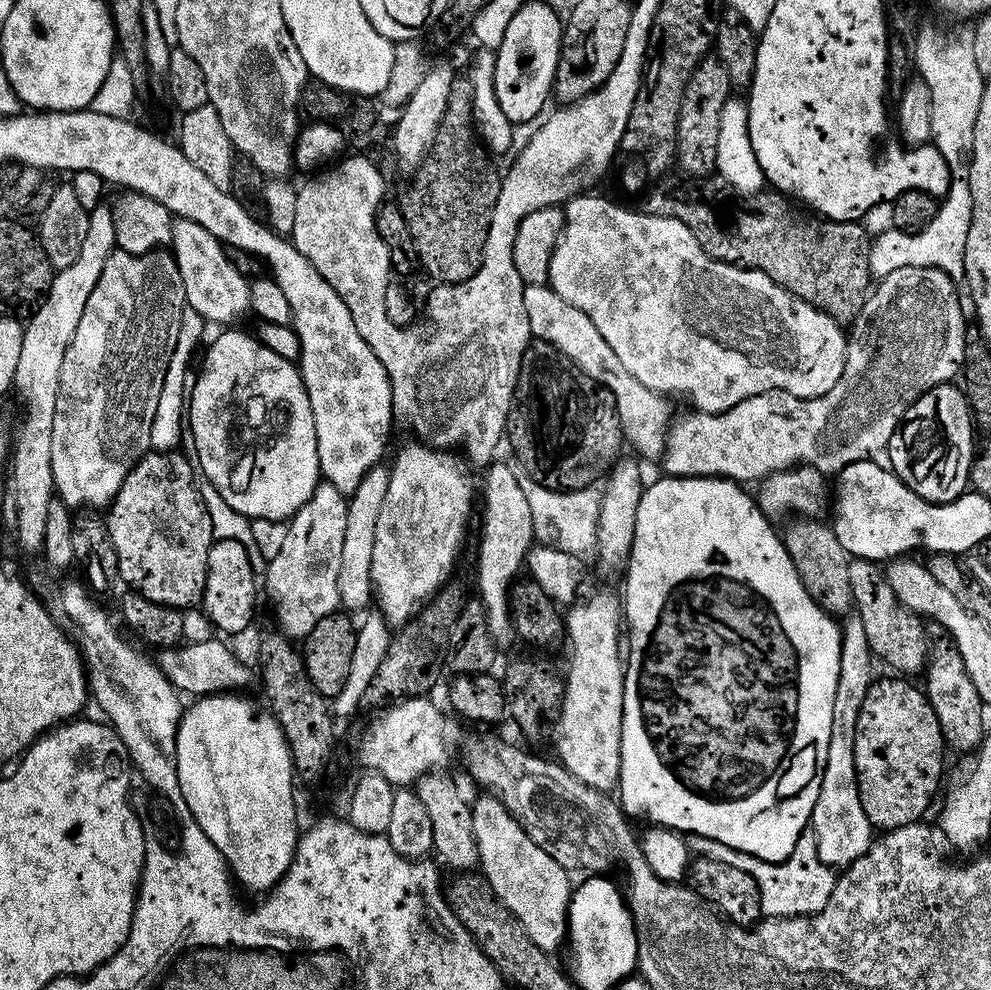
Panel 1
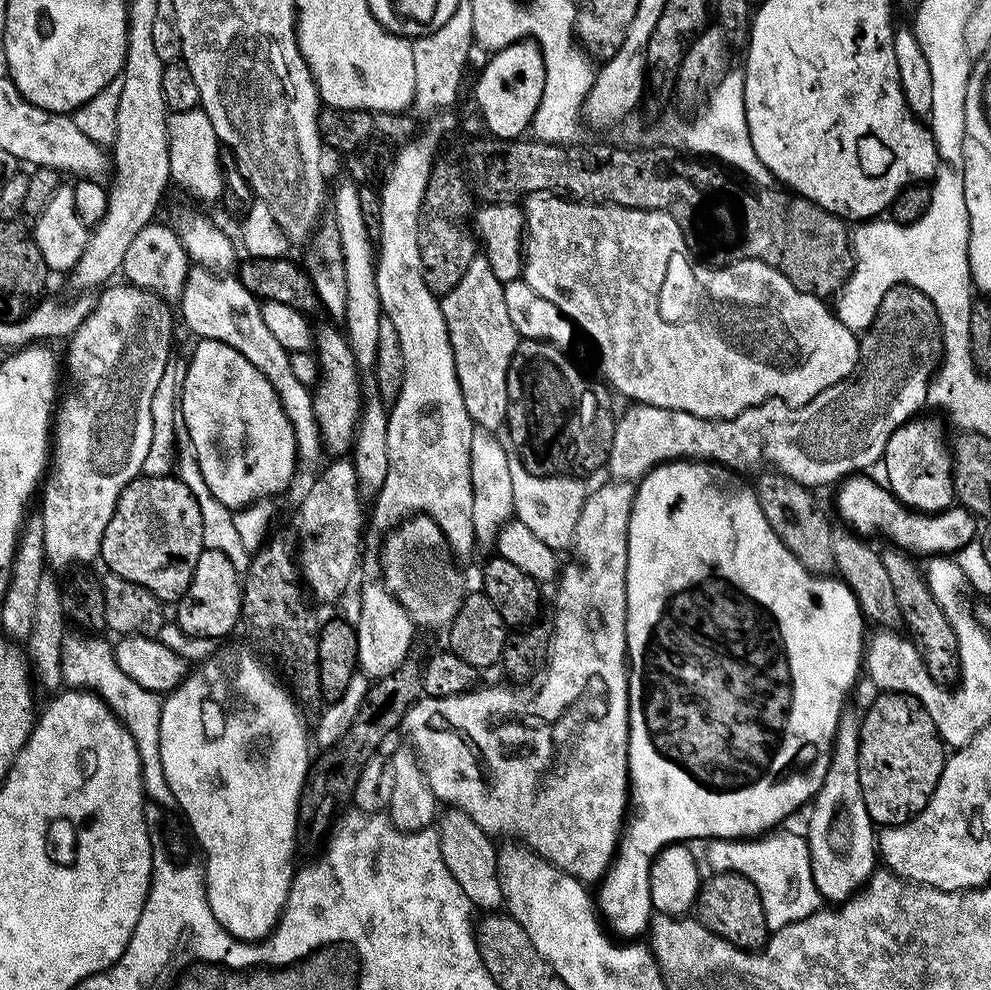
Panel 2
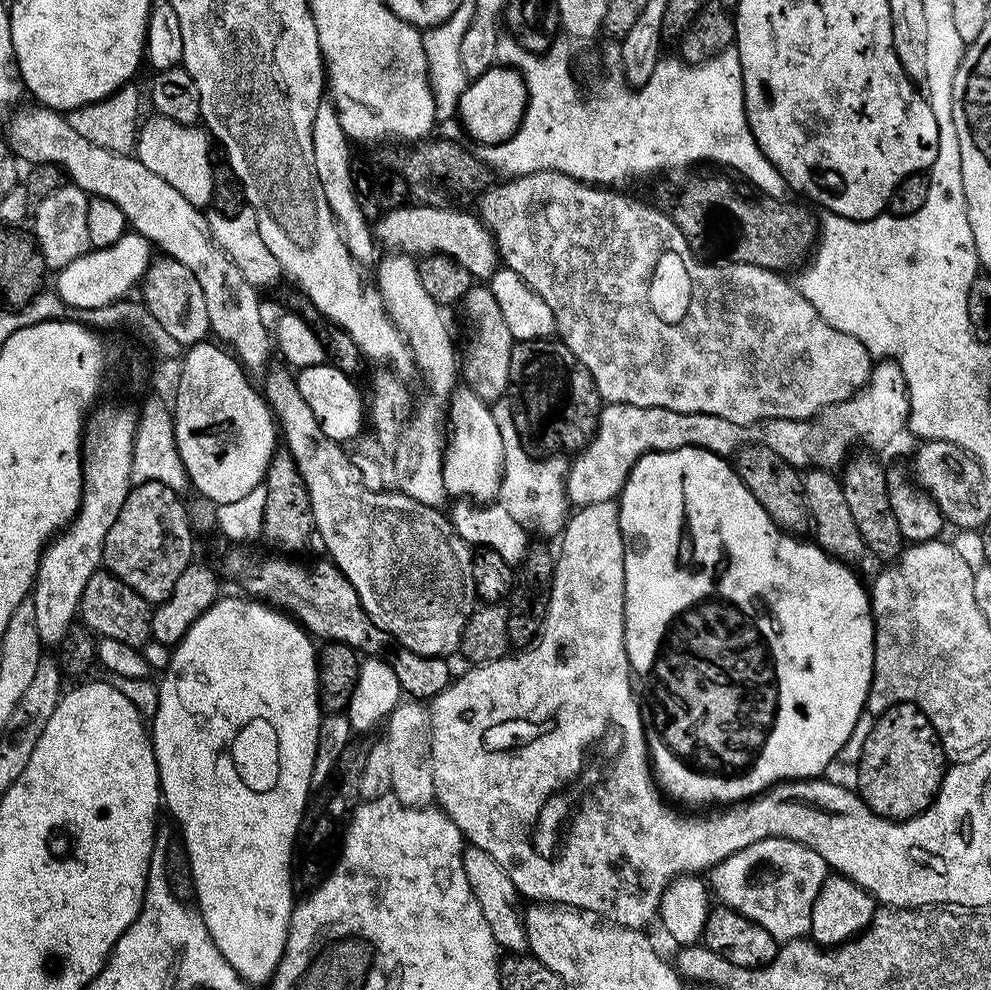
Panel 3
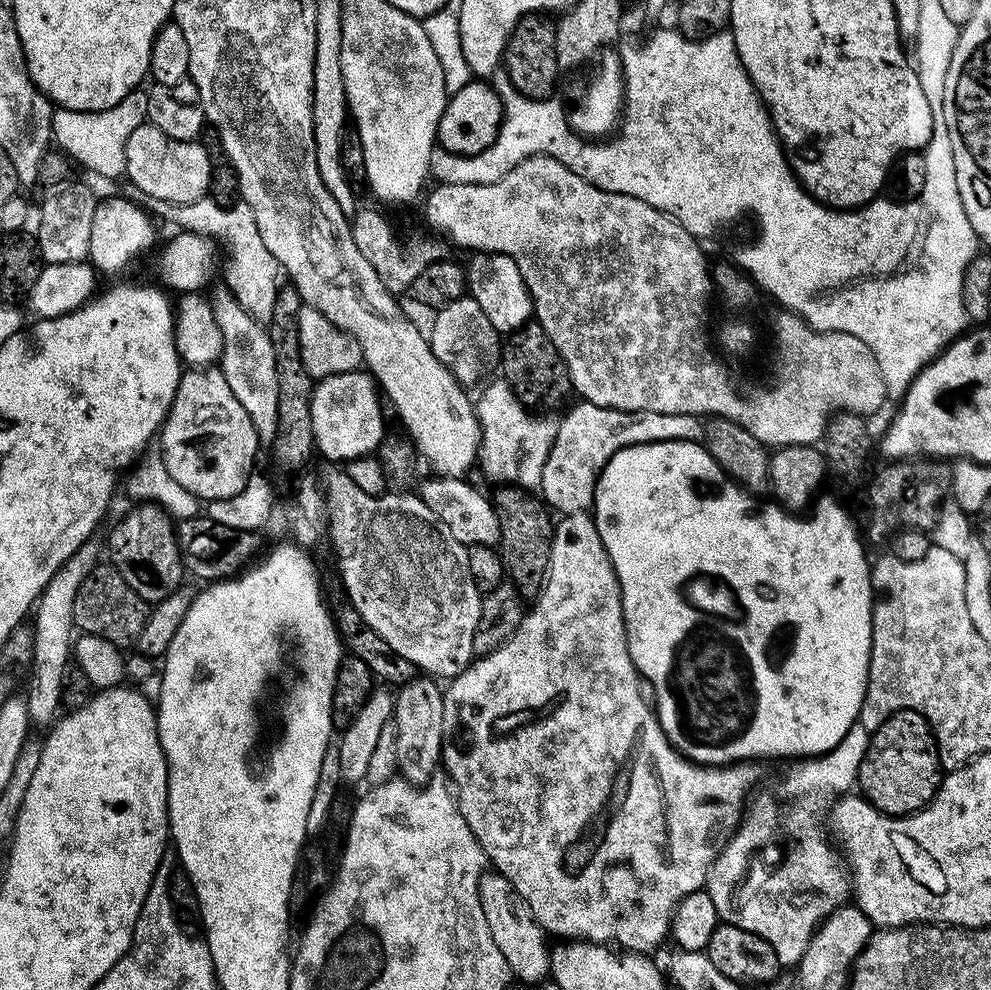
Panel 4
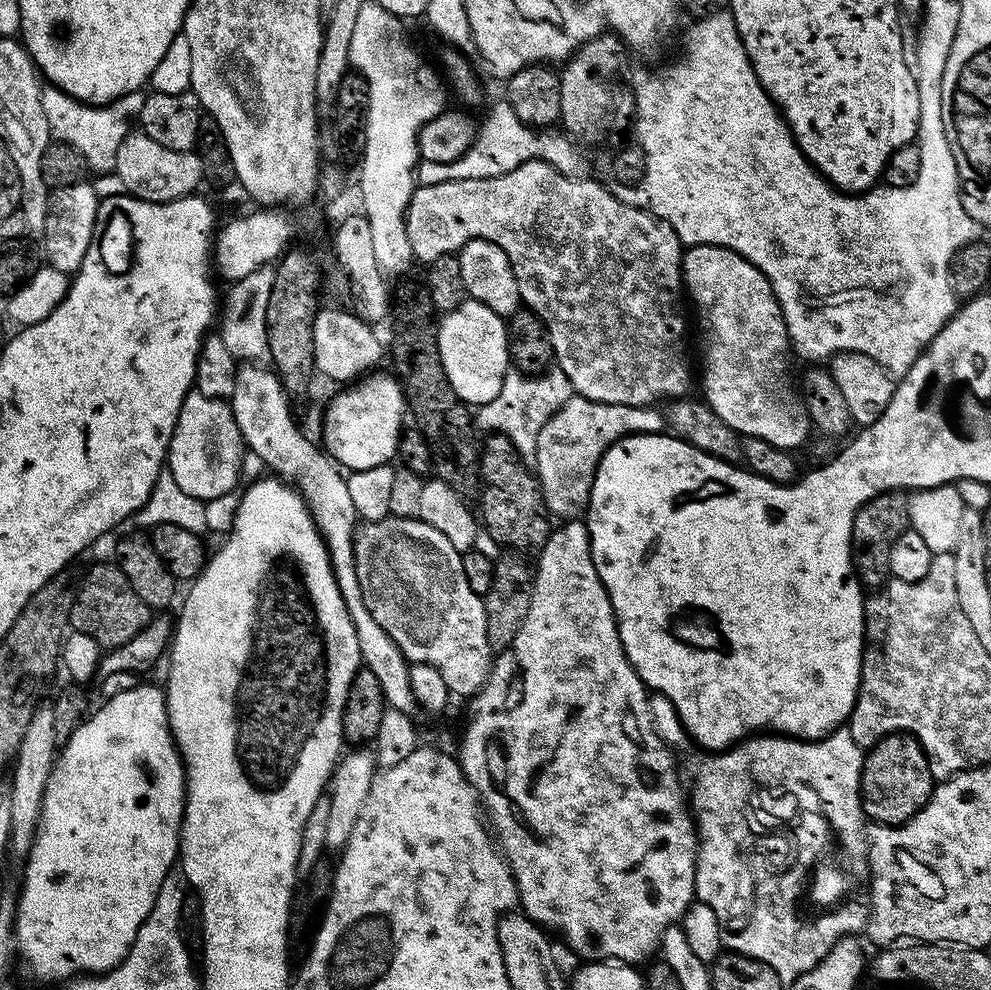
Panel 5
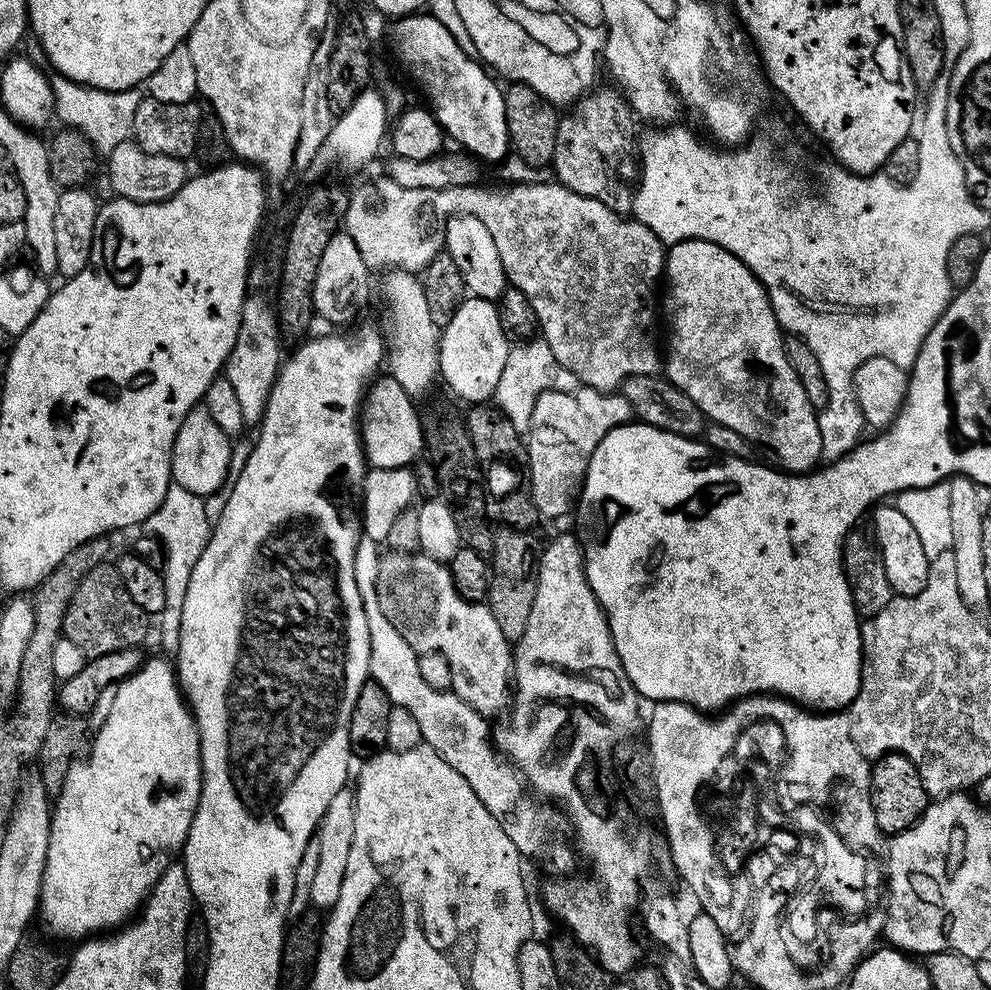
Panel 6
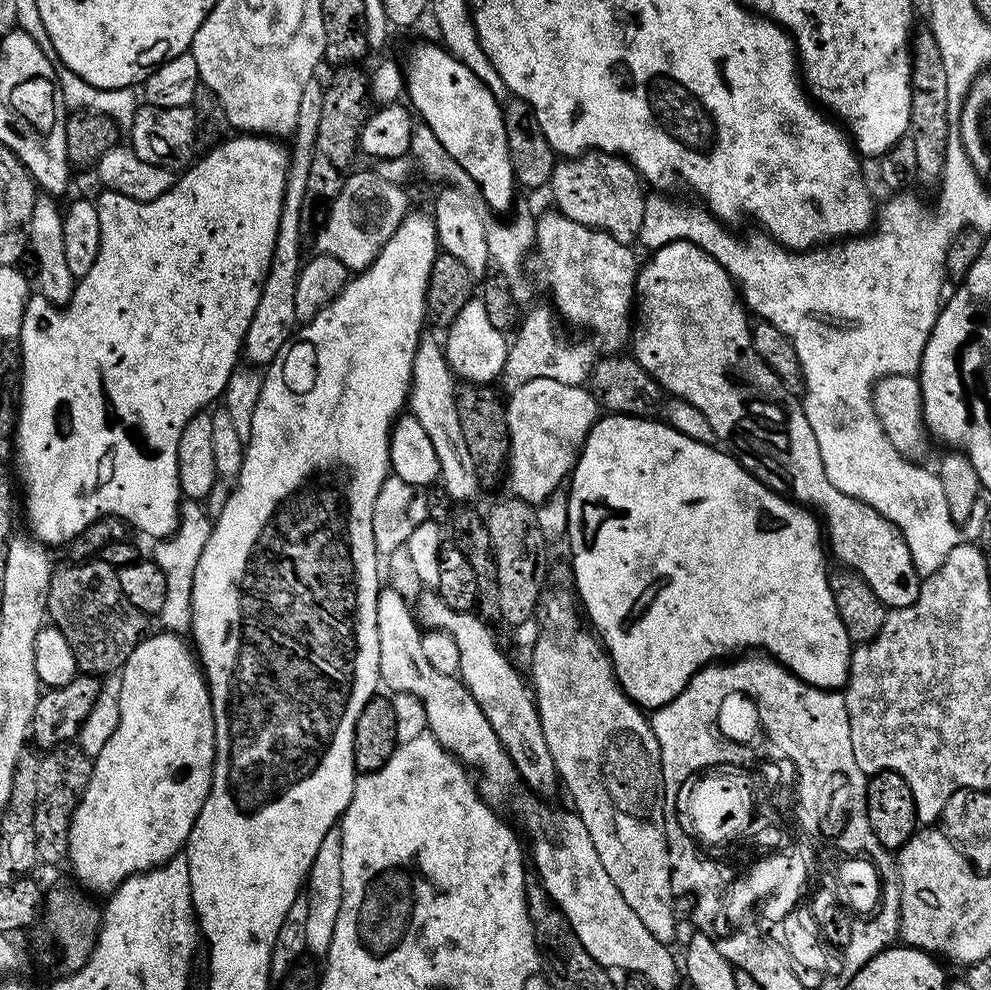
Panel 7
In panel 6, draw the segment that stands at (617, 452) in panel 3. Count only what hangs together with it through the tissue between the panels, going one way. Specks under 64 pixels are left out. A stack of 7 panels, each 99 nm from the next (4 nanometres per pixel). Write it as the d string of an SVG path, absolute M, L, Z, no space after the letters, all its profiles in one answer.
M580 386L572 393L548 390L537 397L524 441L531 498L543 519L558 518L573 511L589 460L599 442L610 430L632 419L632 407L627 398L616 392L600 392Z

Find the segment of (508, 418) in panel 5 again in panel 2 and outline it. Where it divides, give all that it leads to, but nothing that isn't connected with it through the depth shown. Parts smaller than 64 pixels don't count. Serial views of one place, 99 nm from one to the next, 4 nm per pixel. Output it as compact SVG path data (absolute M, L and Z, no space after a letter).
M514 448L507 449L508 467L512 479L512 494L515 519L521 520L530 530L534 530L534 538L542 538L546 546L560 550L564 544L569 543L570 538L575 537L576 523L580 517L580 508L584 505L584 496L580 492L579 479L558 476L539 476L535 471L524 469L524 464Z

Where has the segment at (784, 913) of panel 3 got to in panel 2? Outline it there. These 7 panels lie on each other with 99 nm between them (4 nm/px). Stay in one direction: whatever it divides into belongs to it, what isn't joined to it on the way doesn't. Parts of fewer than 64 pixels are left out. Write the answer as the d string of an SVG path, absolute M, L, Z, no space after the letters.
M786 832L778 833L771 833L762 842L767 841L762 848L756 842L720 838L709 841L706 850L706 860L713 873L737 872L754 883L762 899L767 926L772 932L812 916L822 906L818 890L813 886L807 839L803 835L790 838Z

